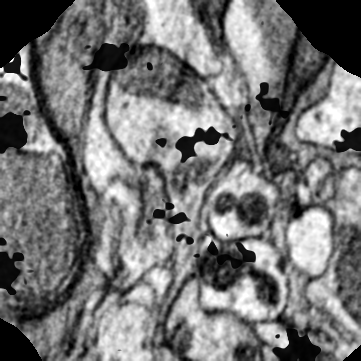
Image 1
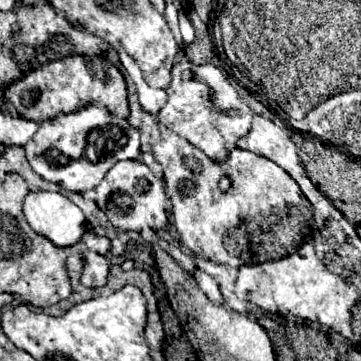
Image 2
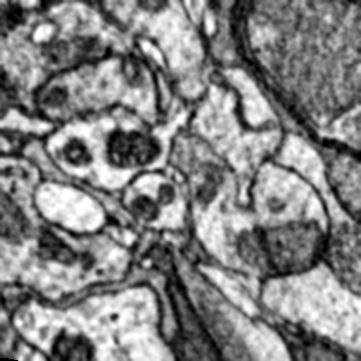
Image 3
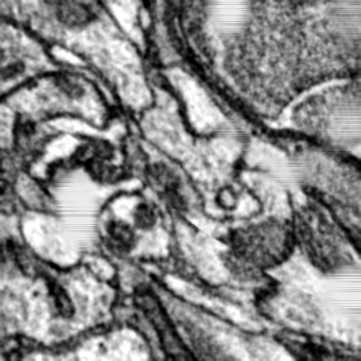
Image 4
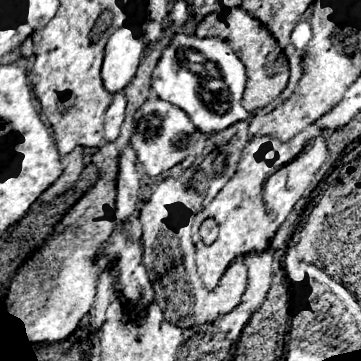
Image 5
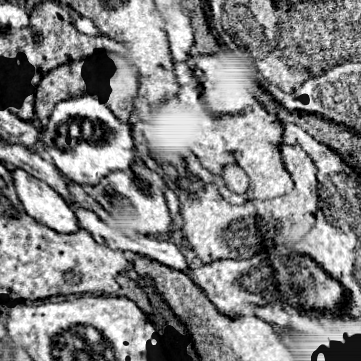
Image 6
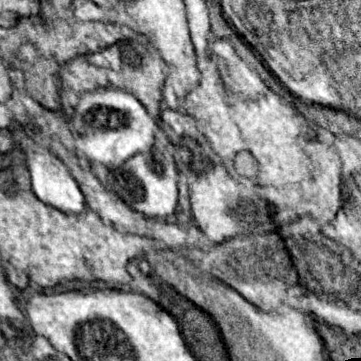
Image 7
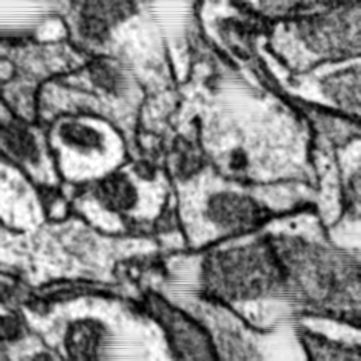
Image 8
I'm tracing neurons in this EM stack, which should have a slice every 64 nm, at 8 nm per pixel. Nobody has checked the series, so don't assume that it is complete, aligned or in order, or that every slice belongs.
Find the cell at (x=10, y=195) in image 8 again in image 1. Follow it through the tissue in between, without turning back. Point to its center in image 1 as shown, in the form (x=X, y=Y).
(x=311, y=227)

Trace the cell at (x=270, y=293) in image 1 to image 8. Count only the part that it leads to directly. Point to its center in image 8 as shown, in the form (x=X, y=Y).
(x=88, y=148)

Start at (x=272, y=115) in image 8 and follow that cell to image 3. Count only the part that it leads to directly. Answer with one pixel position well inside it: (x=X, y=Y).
(x=218, y=119)

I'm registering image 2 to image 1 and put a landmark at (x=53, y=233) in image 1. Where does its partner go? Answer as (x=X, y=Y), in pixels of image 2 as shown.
(x=256, y=61)

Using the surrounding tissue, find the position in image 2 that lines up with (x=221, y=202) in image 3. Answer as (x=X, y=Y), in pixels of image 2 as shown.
(x=202, y=189)

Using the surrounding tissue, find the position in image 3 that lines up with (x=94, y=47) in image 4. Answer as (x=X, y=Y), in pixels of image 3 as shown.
(x=166, y=34)

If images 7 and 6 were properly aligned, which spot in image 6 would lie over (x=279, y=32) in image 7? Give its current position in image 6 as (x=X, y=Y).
(x=269, y=45)

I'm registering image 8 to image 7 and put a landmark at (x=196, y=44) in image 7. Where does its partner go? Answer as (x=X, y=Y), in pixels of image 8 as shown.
(x=173, y=66)

